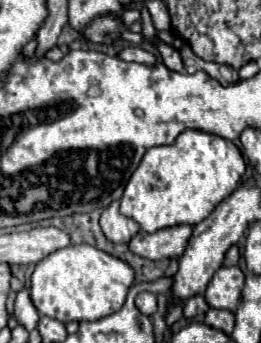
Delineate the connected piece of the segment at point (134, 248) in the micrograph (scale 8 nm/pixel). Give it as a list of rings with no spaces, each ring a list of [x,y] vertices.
[[[176,225],[168,229],[160,229],[156,233],[140,231],[136,237],[128,241],[128,249],[144,259],[178,259],[184,253],[184,245],[188,243],[192,229],[188,225]]]

